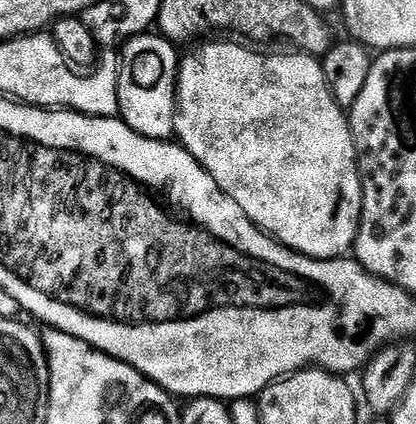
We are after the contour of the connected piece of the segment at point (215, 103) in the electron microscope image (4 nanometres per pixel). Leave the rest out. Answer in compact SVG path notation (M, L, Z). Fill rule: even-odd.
M215 38L207 44L204 48L196 47L195 53L192 56L184 55L179 65L179 83L177 85L177 115L175 117L175 131L177 133L177 140L182 147L186 148L187 153L192 156L198 164L202 164L204 170L206 170L211 177L217 182L217 186L221 191L229 197L233 202L237 202L237 206L241 206L243 213L252 220L258 228L262 228L268 236L275 237L279 243L284 244L287 248L292 248L295 252L300 252L303 256L313 256L316 260L334 260L336 258L343 258L348 255L355 247L355 240L359 237L359 224L363 221L363 176L361 175L361 169L359 166L359 158L357 155L357 149L355 146L355 139L351 133L351 122L348 113L343 109L340 104L335 101L335 95L331 93L331 87L325 76L325 70L323 69L323 61L318 56L309 56L305 52L298 50L287 50L291 52L275 52L272 56L266 56L263 52L254 52L251 47L246 43L243 44L230 44L229 41L223 40L227 38Z

